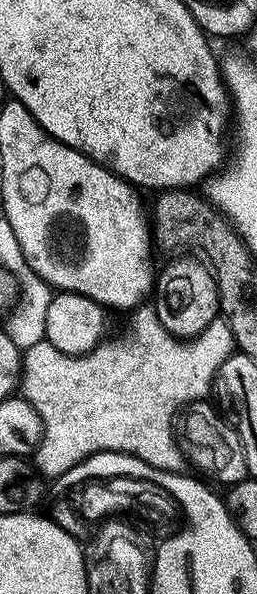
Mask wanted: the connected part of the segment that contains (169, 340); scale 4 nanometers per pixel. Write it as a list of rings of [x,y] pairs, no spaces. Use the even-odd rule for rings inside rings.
[[[151,303],[138,306],[130,317],[127,330],[116,341],[103,339],[87,353],[66,354],[44,339],[33,343],[33,347],[22,354],[21,396],[36,409],[43,424],[43,438],[33,454],[33,464],[44,478],[57,479],[89,455],[104,451],[128,453],[170,473],[184,468],[185,454],[177,440],[174,413],[182,405],[183,409],[194,402],[202,402],[206,393],[212,392],[221,363],[236,352],[235,336],[226,321],[217,319],[196,337],[174,337],[165,331]]]

